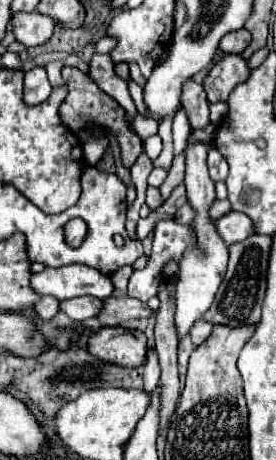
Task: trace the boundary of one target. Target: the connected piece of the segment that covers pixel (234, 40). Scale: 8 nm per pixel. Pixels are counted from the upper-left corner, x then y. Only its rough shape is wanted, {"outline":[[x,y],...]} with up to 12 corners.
{"outline":[[246,29],[222,37],[220,51],[242,53],[250,43]]}

